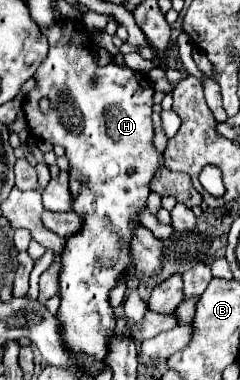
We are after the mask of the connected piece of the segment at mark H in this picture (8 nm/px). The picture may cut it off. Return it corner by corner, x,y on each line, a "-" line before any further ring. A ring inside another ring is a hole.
58,20
52,24
54,28
48,28
48,26
40,26
40,32
48,38
48,56
46,60
38,66
38,70
34,72
34,80
36,80
36,86
28,92
26,96
26,102
24,102
24,114
26,114
26,122
28,122
28,128
30,134
38,140
46,140
46,142
52,142
52,144
60,144
64,146
66,150
66,158
70,162
70,192
74,196
74,202
72,202
72,210
82,218
82,226
76,234
72,234
70,238
66,238
66,244
64,244
64,250
60,254
60,264
62,264
62,270
60,270
60,288
58,288
58,296
60,296
60,308
56,312
56,318
60,322
60,338
62,342
66,344
66,350
72,350
74,358
78,356
90,356
92,360
98,360
98,362
104,362
104,356
108,352
108,340
114,332
114,310
110,306
110,290
116,288
120,282
122,282
122,274
128,274
132,268
134,268
134,262
130,262
130,230
134,230
134,226
140,226
140,212
146,208
146,200
148,200
148,194
150,194
150,182
154,178
154,174
162,168
160,162
162,162
162,156
158,154
158,150
154,148
152,140
154,140
154,124
152,124
152,106
154,106
154,88
152,88
152,82
148,80
148,74
146,72
134,72
130,68
122,68
122,66
116,66
116,64
106,64
106,66
98,66
94,62
94,56
92,56
92,44
88,40
88,32
86,30
78,30
78,28
58,28
58,26
76,26
76,22
72,20
-
90,78
98,78
98,82
92,86
90,84
-
42,98
48,98
50,100
50,110
48,112
40,111
40,100
-
128,170
134,170
132,176
128,176

